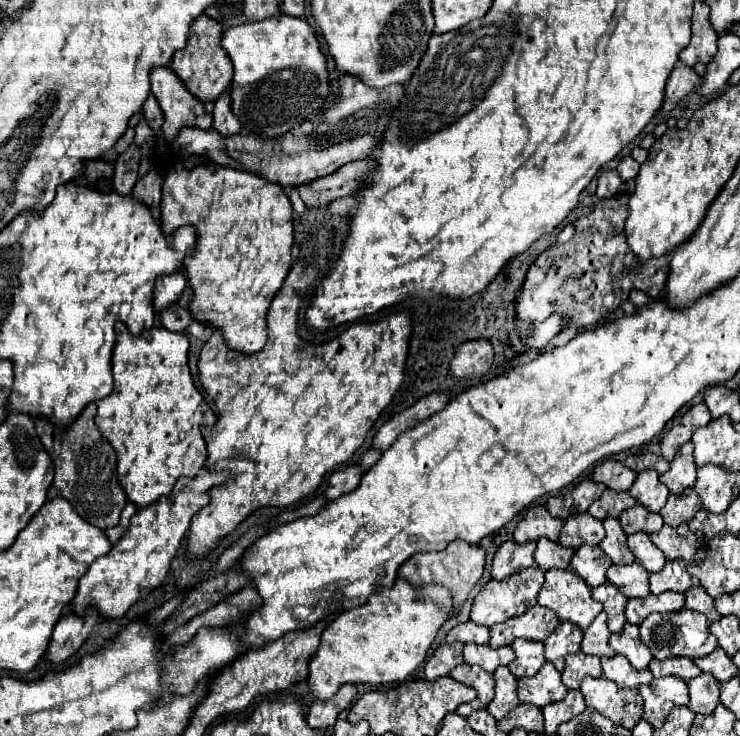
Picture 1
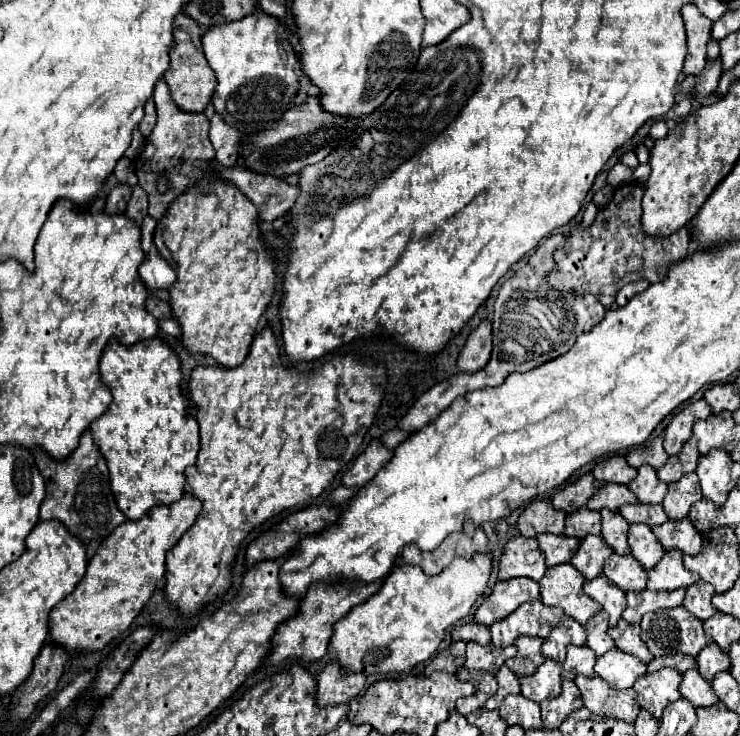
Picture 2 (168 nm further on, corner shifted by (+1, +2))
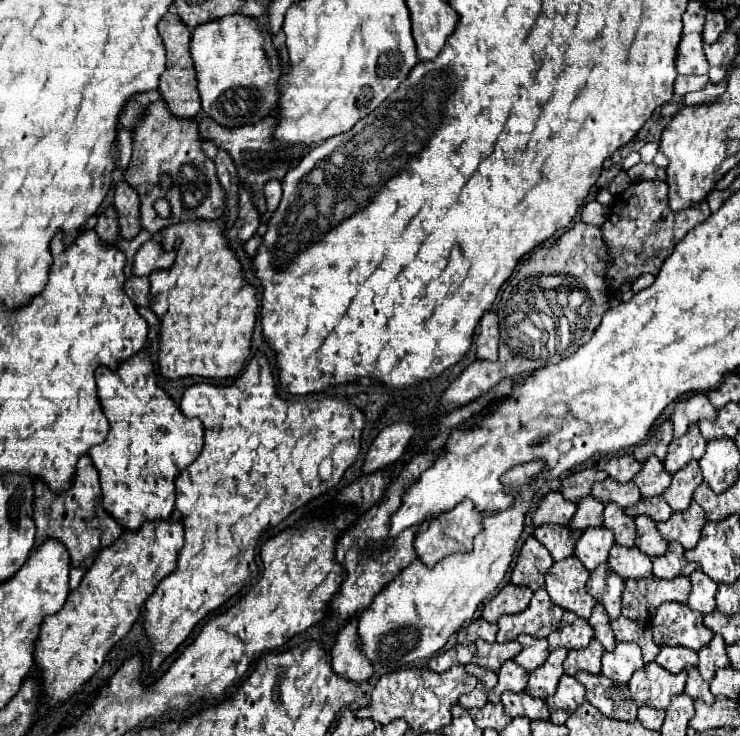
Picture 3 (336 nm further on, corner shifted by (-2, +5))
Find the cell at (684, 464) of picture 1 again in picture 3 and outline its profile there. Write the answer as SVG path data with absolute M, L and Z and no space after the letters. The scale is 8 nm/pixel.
M697 424L687 430L681 438L673 438L669 452L665 456L665 470L675 474L683 466L687 466L689 460L699 460L705 454L705 438L701 436Z

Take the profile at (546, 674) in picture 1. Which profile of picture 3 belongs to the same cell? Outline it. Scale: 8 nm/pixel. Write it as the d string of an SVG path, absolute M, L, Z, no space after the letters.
M557 648L549 654L549 658L545 660L545 664L541 664L539 668L535 668L529 674L529 682L525 688L525 694L533 696L533 698L549 698L555 694L557 690L557 682L563 676L563 660L567 656L565 648Z

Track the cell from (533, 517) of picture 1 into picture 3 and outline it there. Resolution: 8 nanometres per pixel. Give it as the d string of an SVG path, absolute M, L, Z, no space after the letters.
M549 492L537 506L533 514L533 524L567 524L575 514L577 504L563 498L561 492Z

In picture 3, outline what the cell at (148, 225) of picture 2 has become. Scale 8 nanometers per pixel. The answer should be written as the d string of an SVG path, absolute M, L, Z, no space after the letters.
M142 229L133 240L125 240L121 236L119 237L120 239L117 239L115 246L126 254L126 265L124 268L124 274L126 274L125 276L127 278L130 278L131 276L133 276L133 258L137 250L143 243L145 243L147 240L150 240L152 238L152 235L149 234L149 232L147 232L146 230Z

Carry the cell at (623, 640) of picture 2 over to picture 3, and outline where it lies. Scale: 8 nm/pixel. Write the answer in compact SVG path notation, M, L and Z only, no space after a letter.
M619 616L617 620L611 620L611 628L615 632L617 642L635 642L643 650L643 660L653 662L659 654L659 646L653 642L651 626L647 622L635 622L625 616Z

